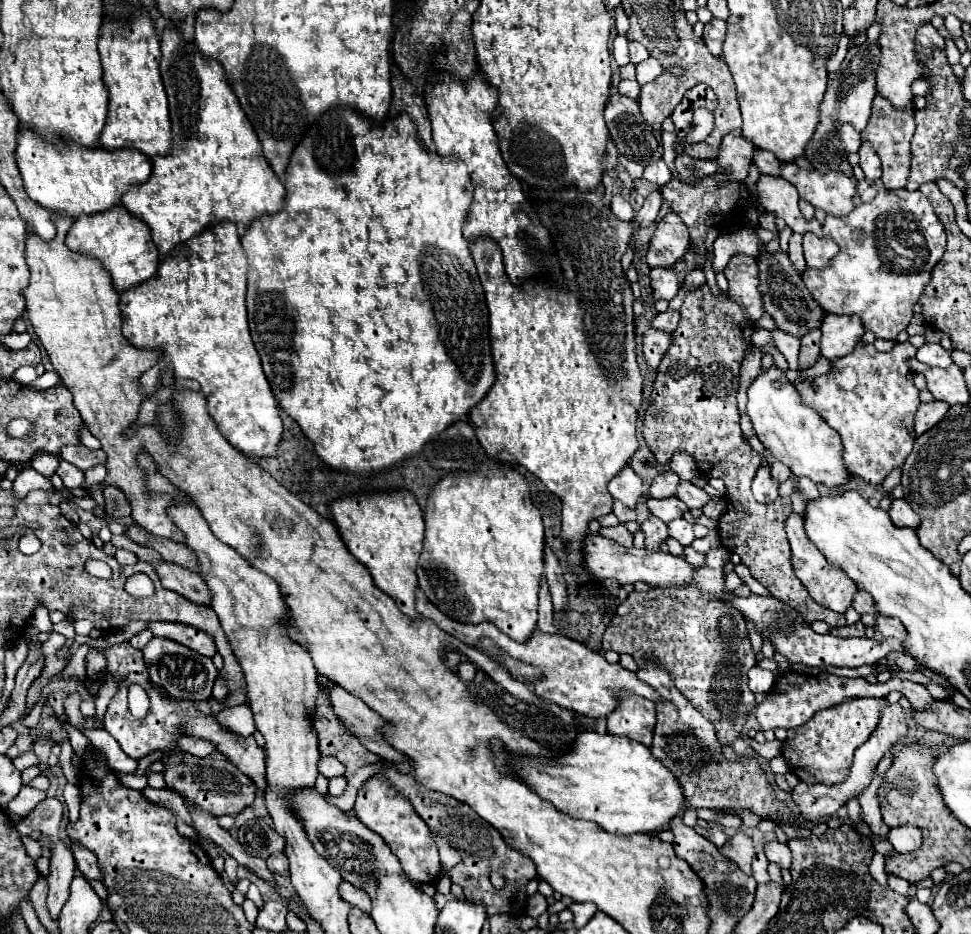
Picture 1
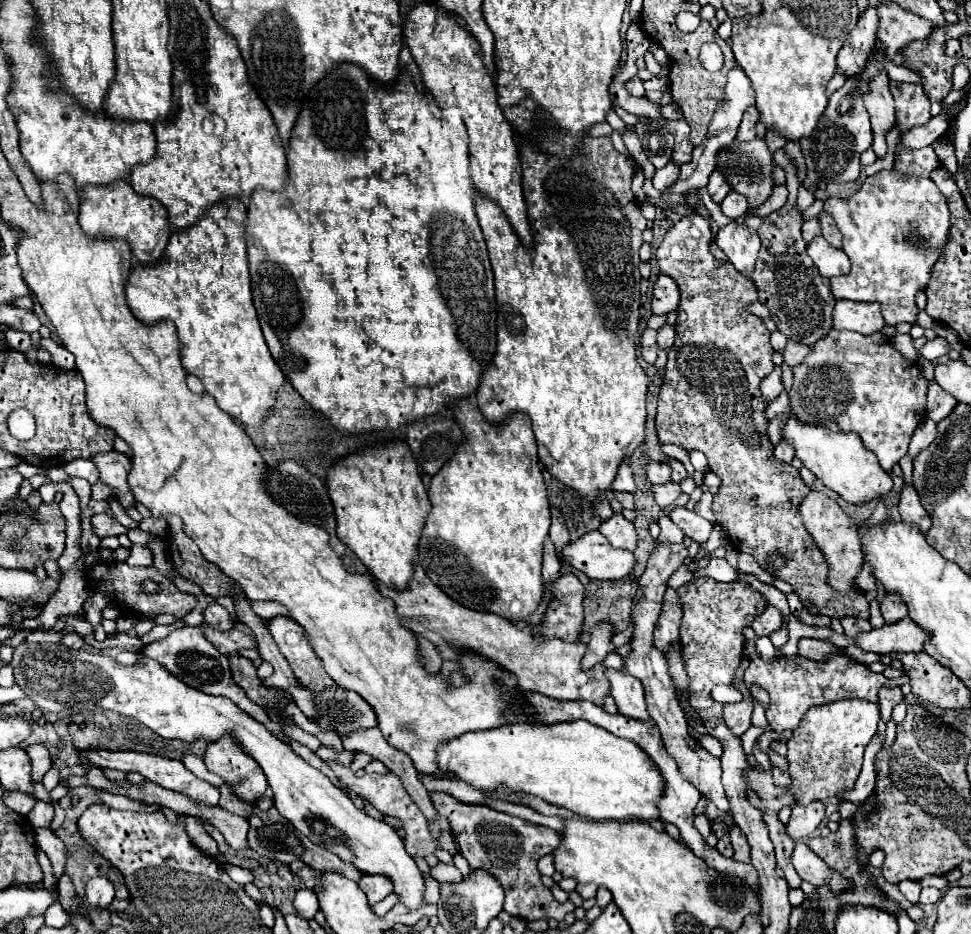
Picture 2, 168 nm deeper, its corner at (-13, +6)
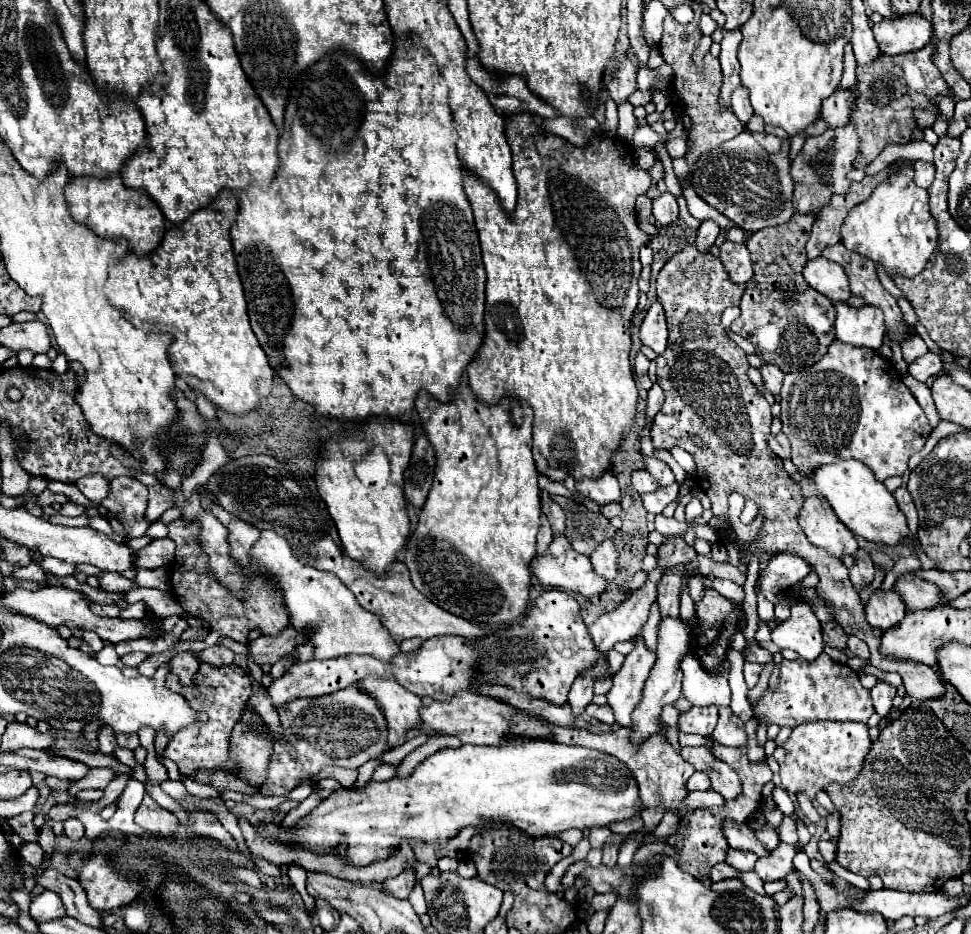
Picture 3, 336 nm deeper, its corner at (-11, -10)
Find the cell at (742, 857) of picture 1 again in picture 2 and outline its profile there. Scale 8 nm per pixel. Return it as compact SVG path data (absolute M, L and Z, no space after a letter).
M731 826L729 838L731 838L731 846L733 846L733 850L735 850L733 860L737 860L737 862L749 862L749 860L751 860L751 858L749 858L751 848L749 848L749 842L747 842L743 830L741 830L739 826Z

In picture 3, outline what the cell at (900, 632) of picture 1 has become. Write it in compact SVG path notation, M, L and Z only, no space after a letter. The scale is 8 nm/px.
M877 590L869 598L869 602L865 606L865 614L867 614L867 622L873 628L879 628L885 632L903 620L905 604L899 596L895 596L893 590L889 590L889 592Z

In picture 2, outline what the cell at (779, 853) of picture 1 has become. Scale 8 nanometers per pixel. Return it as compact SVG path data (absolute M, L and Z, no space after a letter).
M805 842L795 844L791 862L802 880L815 887L828 886L834 894L853 888L851 880L839 876L837 872L831 872L831 868L827 868L827 864L823 864L823 860L815 856L815 852L811 852Z

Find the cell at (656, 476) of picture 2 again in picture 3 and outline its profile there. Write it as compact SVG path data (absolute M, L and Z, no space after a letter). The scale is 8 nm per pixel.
M637 470L637 472L633 472L631 482L633 482L633 488L635 488L639 494L657 492L657 488L659 488L657 480L653 480L653 476L651 476L647 470Z

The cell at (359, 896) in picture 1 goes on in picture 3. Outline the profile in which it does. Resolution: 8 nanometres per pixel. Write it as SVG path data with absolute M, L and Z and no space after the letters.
M403 870L397 878L387 878L387 880L383 882L385 892L391 892L391 894L393 894L395 898L399 898L399 900L409 898L413 886L415 886L415 874L409 872L409 870Z

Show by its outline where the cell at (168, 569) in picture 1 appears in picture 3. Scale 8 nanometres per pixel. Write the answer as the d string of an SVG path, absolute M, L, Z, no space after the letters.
M215 644L215 646L211 646L211 648L201 650L199 662L209 662L209 664L213 664L213 666L231 664L231 662L233 662L233 652L227 650L225 646L221 646L221 644Z

